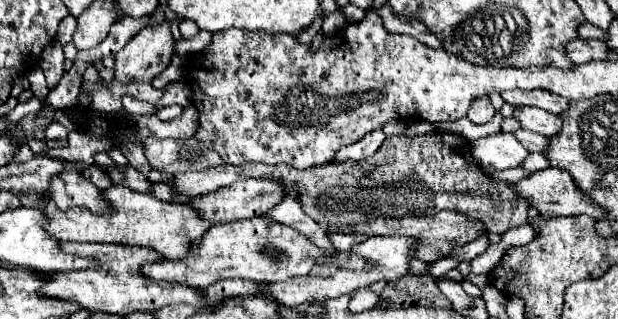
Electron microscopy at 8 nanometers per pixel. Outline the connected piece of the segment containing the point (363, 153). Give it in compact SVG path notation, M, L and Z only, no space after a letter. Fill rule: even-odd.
M375 130L371 134L365 134L357 144L351 144L347 148L341 148L333 156L333 160L329 160L329 162L345 162L345 160L351 160L351 158L355 158L355 160L367 158L367 156L371 156L383 144L383 140L385 140L383 130Z

